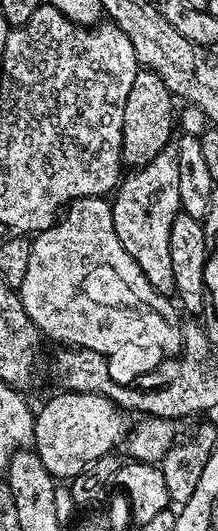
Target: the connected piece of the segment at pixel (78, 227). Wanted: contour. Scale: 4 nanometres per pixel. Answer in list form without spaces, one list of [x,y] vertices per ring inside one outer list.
[[[107,197],[79,198],[68,203],[56,223],[35,235],[31,244],[30,264],[18,293],[26,316],[30,316],[45,339],[65,342],[63,345],[68,348],[93,349],[104,354],[120,386],[150,372],[166,356],[181,353],[182,318],[176,315],[177,307],[169,295],[150,288],[150,280],[142,276],[142,268],[122,248],[122,240],[114,232],[112,203]]]

